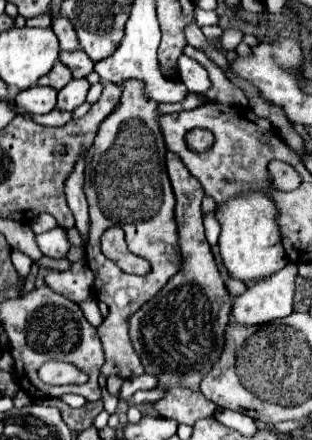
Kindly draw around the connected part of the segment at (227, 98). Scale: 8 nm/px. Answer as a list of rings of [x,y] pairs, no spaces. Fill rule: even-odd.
[[[184,46],[184,54],[198,60],[208,71],[212,82],[211,88],[205,94],[208,100],[230,105],[248,106],[248,99],[243,91],[231,83],[222,70],[209,60],[204,52],[200,52],[200,50],[192,48],[192,46]]]

